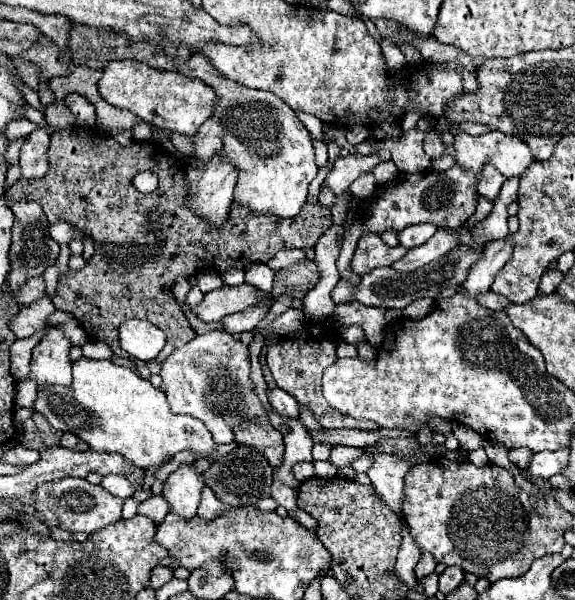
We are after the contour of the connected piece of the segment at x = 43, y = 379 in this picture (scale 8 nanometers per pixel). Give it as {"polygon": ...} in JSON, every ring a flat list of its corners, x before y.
{"polygon":[[48,326,48,334,34,348,30,362,30,378,36,386,70,386,72,384,72,364,68,360,70,340,54,326]]}

